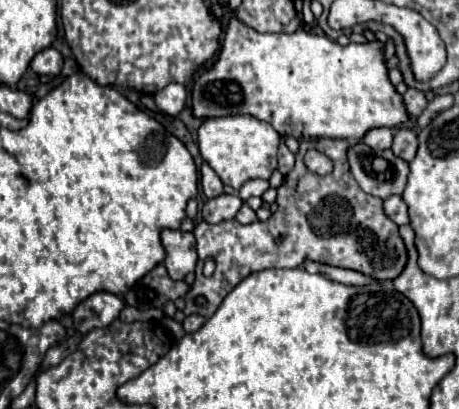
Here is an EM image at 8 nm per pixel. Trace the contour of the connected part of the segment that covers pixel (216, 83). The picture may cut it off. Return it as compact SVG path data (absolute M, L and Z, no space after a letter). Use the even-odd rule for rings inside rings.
M237 18L229 20L217 62L195 78L191 100L193 114L199 118L249 114L269 122L279 134L291 134L299 140L321 136L361 140L371 128L399 128L411 118L403 96L389 80L385 44L381 40L369 40L363 44L349 42L347 46L341 46L325 34L305 30L297 30L293 34L259 34L249 26L243 26Z

